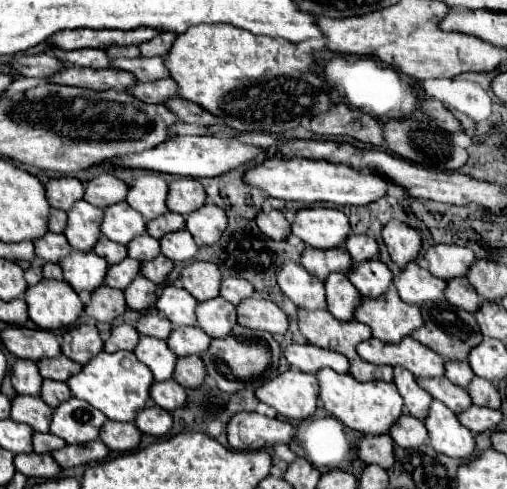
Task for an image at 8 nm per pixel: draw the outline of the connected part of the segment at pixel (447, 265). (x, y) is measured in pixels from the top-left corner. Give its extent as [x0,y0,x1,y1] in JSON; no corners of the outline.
[424,244,474,280]

